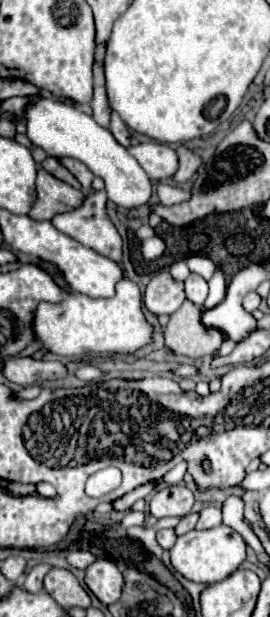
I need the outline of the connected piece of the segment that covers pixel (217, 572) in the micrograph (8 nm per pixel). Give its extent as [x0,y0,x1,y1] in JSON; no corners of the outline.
[170,526,246,584]

